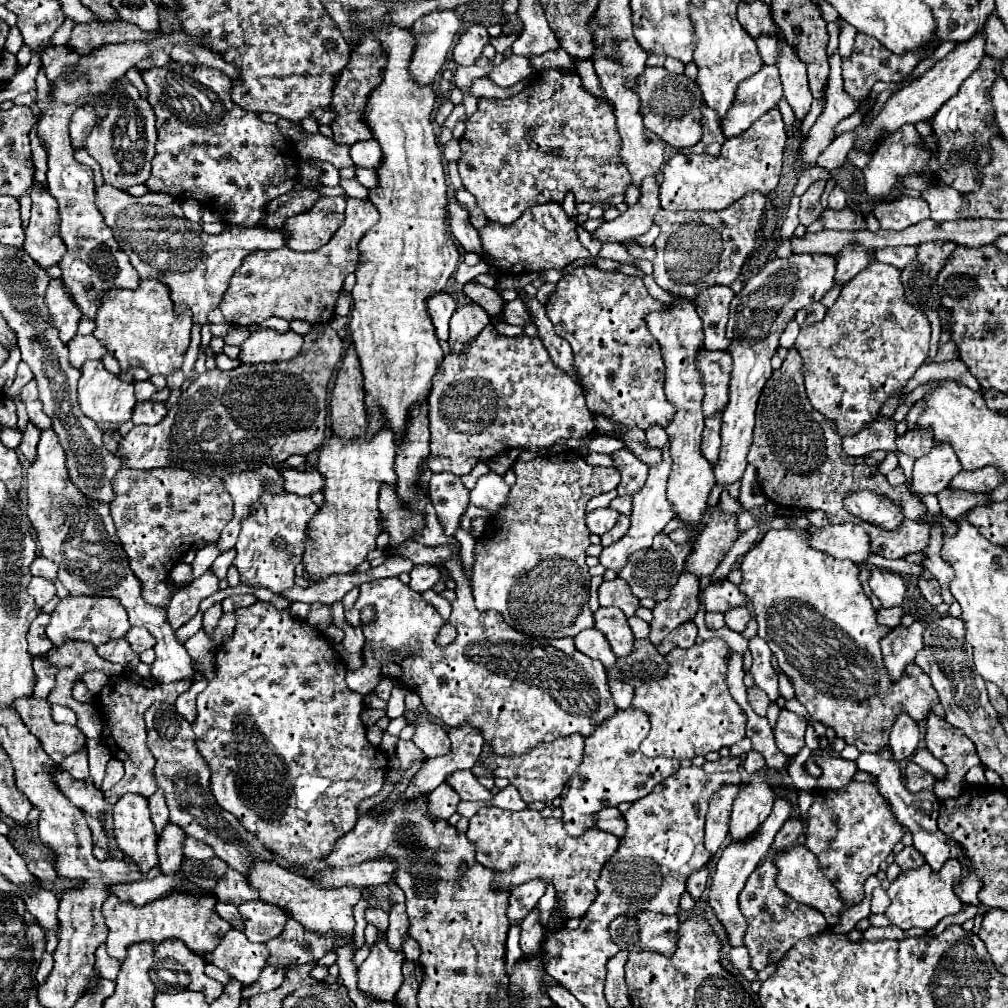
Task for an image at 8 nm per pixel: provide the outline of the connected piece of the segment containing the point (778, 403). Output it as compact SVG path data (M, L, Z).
M789 348L783 366L773 372L769 384L765 384L761 392L761 400L757 404L757 422L753 432L753 444L747 454L749 464L757 470L757 482L767 496L767 500L775 502L783 508L797 510L823 510L831 524L855 522L861 524L859 518L849 514L843 508L843 500L849 492L871 490L877 492L905 512L905 524L897 528L897 532L885 532L885 528L877 528L875 524L867 524L867 534L871 536L873 550L883 558L903 558L911 552L923 552L929 546L931 528L919 518L927 512L925 504L913 496L909 496L909 488L891 486L877 466L867 466L863 458L845 454L841 446L841 436L833 422L823 420L815 426L815 408L809 404L809 398L803 388L801 374L801 354L797 348Z

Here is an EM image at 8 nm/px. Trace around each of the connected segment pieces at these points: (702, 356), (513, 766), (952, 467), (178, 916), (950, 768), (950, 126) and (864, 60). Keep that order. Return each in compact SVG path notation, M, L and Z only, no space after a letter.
M699 350L697 352L697 370L703 382L703 414L711 416L717 410L723 410L729 400L729 374L731 360L727 350Z
M581 734L559 738L559 740L549 742L549 744L539 744L531 752L527 752L523 756L513 756L513 758L495 756L491 752L491 748L485 744L483 746L483 752L479 756L479 762L485 764L485 766L489 766L489 768L493 768L495 776L507 778L519 790L521 798L527 804L529 802L535 802L535 800L541 800L541 802L547 802L549 804L553 798L557 798L563 792L569 776L581 764L581 760L583 760L583 740L585 738Z
M937 444L929 454L915 460L913 494L939 494L947 488L953 476L961 472L961 462L951 444Z
M171 892L169 896L161 900L151 900L141 908L133 904L121 904L117 896L107 896L103 904L103 916L109 930L105 940L107 952L109 956L123 960L127 956L125 948L135 942L163 942L165 938L181 938L193 952L207 954L219 944L217 936L231 930L231 924L227 920L221 920L221 916L213 912L215 904L217 896L213 892L205 892L201 896L193 896L193 892Z
M929 712L925 746L947 766L945 780L937 780L935 784L937 798L945 800L959 796L963 790L965 772L973 766L981 766L975 744L959 728L953 728L945 718Z
M983 56L977 72L973 72L973 76L969 76L961 84L959 92L953 98L949 98L947 104L943 104L943 108L933 118L933 130L937 136L937 144L941 148L941 156L937 158L937 162L941 164L937 172L937 180L941 184L949 184L961 194L971 194L971 192L977 192L977 188L981 188L981 182L973 174L973 168L985 166L989 162L991 152L987 144L991 138L1001 136L993 120L993 108L985 98L985 90L993 84L997 66L1001 66L1001 60Z
M857 34L855 38L855 50L851 54L851 58L843 60L843 80L845 80L845 90L855 98L855 100L863 100L875 82L883 80L883 82L901 82L909 76L909 72L919 64L917 56L913 54L903 54L897 56L893 52L889 52L883 44L877 44L877 40L865 36L865 34Z

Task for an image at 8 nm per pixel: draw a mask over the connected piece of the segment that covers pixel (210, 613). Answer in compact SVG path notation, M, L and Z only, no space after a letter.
M219 602L213 604L209 610L205 610L205 614L203 614L203 628L207 630L207 634L211 634L211 630L217 626L217 620L221 618L221 614L223 614L223 608L221 608Z

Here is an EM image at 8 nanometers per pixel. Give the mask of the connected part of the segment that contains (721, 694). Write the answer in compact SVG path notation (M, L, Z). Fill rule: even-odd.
M711 638L703 644L693 644L691 648L675 648L667 654L667 676L635 688L629 708L643 710L651 722L649 736L641 742L641 752L645 756L691 760L697 754L705 756L745 738L747 716L729 694L725 682L729 656L731 648L723 638Z

